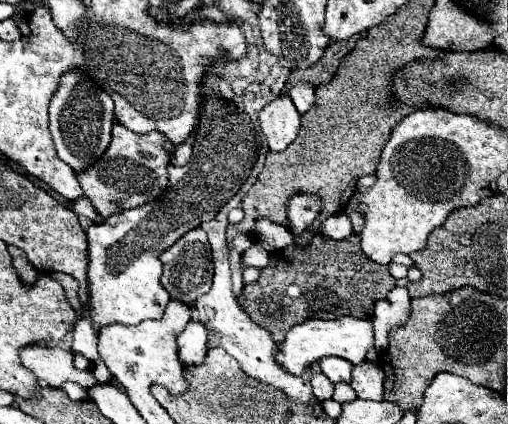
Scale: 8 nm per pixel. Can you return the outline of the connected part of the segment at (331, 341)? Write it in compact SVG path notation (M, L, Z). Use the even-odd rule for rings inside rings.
M352 316L322 321L322 319L310 319L300 325L294 325L280 351L278 351L278 363L292 375L304 373L304 369L316 361L320 361L326 355L340 355L342 359L348 359L352 365L360 365L366 359L366 353L374 349L374 325L371 319L356 319Z

